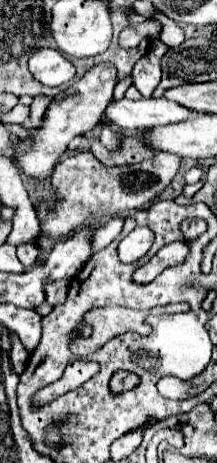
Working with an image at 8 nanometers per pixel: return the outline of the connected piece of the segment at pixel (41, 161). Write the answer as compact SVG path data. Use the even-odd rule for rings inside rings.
M98 63L82 79L72 83L72 87L58 93L46 111L44 125L40 129L30 127L30 131L34 133L34 139L16 143L16 159L22 167L22 171L36 181L44 181L52 173L52 169L56 167L62 153L66 151L66 145L76 135L84 135L84 133L92 131L96 127L96 123L102 119L106 105L112 101L112 93L114 93L116 83L118 83L118 75L116 75L114 65Z

